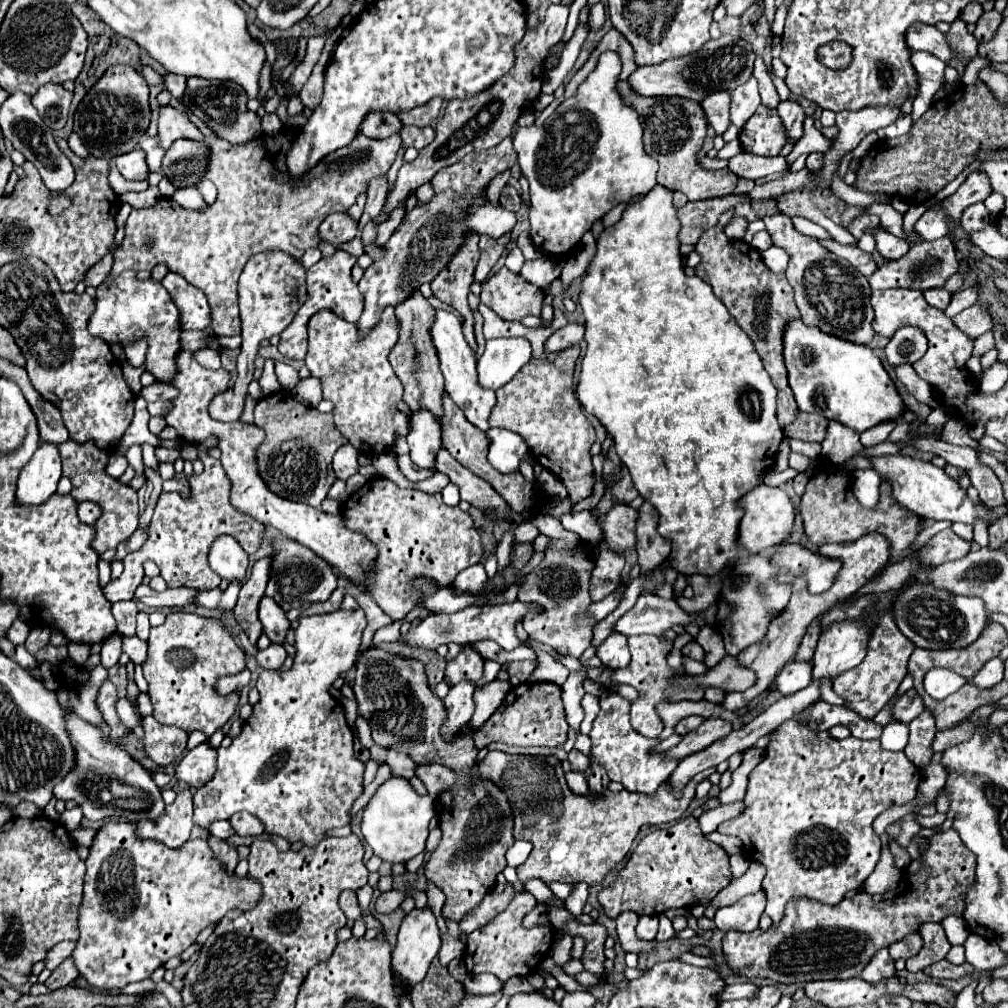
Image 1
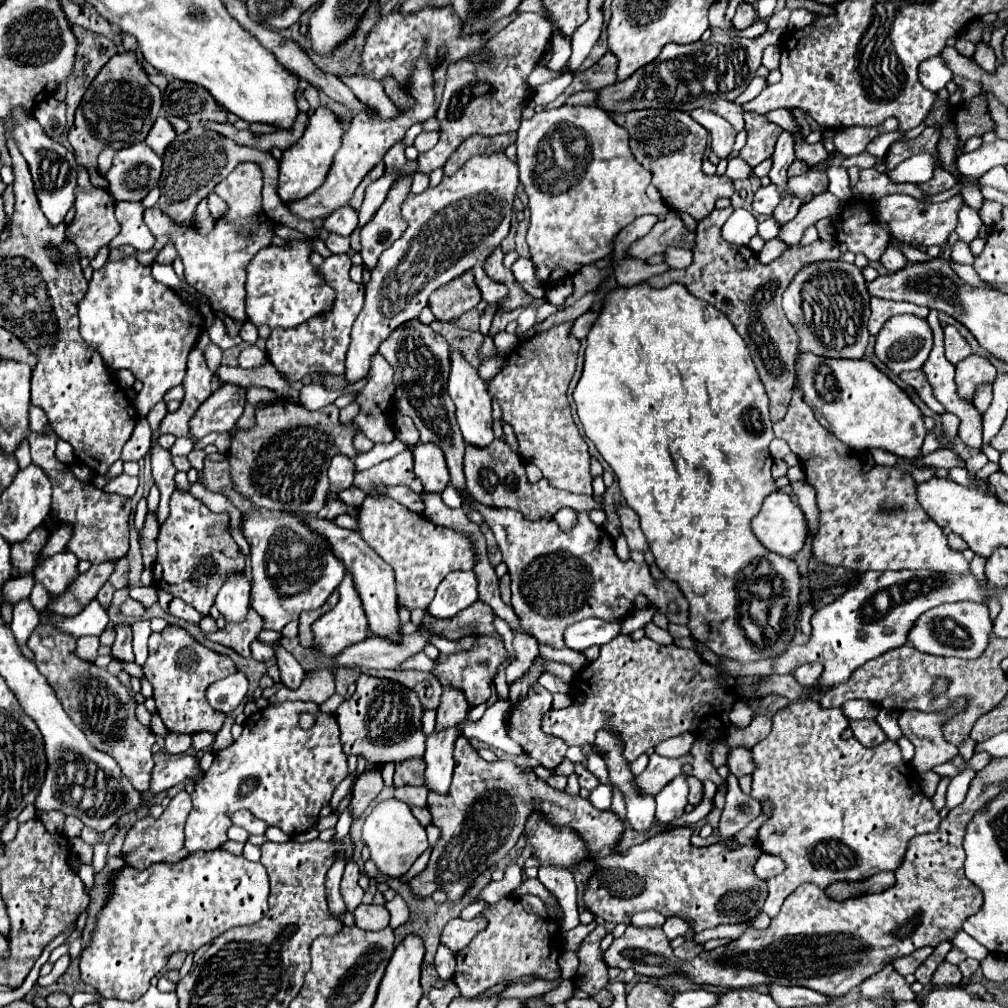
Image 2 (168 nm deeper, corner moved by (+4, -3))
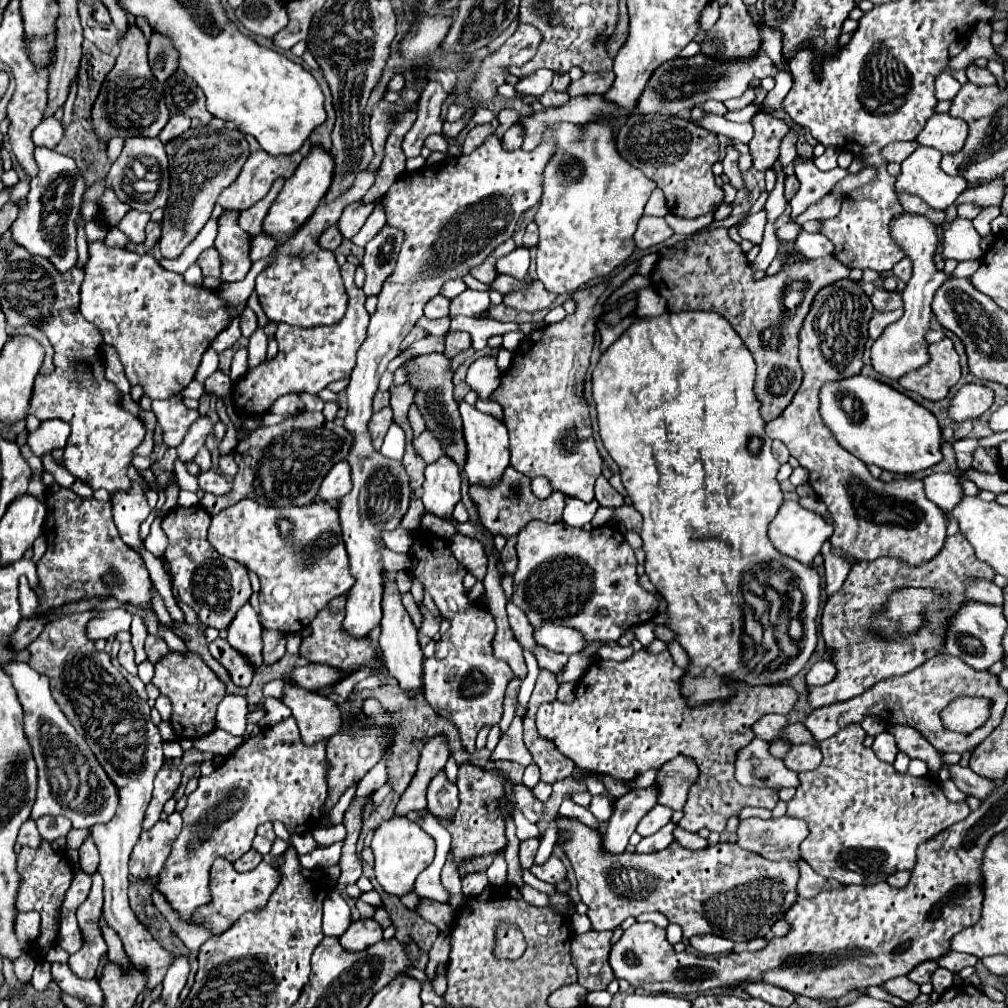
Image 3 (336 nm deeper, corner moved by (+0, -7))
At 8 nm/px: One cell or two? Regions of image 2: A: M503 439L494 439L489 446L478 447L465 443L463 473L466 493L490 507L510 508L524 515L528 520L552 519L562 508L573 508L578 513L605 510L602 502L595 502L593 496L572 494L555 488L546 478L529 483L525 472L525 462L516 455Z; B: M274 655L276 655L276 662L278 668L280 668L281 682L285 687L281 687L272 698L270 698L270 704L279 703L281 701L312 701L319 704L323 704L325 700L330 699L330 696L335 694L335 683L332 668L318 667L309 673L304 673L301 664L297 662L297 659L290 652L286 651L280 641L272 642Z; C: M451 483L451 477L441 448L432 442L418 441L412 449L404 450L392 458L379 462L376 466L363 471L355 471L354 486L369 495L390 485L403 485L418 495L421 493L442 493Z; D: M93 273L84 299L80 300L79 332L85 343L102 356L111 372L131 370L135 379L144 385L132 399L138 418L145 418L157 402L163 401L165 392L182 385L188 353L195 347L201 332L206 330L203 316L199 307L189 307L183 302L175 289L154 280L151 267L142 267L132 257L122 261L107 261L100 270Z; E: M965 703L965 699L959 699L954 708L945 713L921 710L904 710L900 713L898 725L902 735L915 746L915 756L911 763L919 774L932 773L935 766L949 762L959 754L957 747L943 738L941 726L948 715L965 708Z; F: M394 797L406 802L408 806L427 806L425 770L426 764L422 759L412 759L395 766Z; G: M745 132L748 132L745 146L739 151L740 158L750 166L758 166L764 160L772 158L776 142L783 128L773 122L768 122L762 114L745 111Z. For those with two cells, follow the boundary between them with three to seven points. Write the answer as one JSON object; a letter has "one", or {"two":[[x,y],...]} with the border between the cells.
{"A":"one","B":{"two":[[304,673],[297,688],[285,687]]},"C":{"two":[[411,449],[412,471],[419,479],[423,491]]},"D":"one","E":"one","F":{"two":[[395,787],[399,785],[425,787]]},"G":"one"}

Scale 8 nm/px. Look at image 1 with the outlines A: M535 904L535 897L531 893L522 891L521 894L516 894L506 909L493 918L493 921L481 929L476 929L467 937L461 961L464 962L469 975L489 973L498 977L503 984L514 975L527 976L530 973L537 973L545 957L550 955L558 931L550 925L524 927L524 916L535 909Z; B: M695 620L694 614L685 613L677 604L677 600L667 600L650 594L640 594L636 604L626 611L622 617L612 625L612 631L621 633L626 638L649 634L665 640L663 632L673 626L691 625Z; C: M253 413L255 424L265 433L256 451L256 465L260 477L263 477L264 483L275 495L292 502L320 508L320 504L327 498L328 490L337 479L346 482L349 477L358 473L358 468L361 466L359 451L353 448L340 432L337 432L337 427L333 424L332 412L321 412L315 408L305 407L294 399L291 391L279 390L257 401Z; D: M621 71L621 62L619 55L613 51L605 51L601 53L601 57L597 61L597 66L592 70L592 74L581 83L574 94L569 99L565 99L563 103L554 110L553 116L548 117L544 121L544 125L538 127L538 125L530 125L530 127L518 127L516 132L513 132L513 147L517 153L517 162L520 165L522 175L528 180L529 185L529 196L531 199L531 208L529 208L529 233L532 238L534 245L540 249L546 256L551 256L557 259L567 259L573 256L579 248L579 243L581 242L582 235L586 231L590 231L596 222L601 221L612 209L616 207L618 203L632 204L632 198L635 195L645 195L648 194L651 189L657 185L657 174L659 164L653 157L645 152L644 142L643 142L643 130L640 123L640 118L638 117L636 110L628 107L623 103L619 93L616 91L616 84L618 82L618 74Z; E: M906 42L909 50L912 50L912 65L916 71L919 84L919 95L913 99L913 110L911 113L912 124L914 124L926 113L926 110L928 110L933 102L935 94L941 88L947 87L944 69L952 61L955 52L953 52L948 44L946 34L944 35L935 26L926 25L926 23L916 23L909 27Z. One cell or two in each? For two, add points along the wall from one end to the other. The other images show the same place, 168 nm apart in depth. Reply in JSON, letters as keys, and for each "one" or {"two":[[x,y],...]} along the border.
{"A":"one","B":"one","C":{"two":[[348,444],[342,444],[333,454],[331,464],[337,478]]},"D":"one","E":{"two":[[912,52],[916,50],[930,52],[946,65]]}}

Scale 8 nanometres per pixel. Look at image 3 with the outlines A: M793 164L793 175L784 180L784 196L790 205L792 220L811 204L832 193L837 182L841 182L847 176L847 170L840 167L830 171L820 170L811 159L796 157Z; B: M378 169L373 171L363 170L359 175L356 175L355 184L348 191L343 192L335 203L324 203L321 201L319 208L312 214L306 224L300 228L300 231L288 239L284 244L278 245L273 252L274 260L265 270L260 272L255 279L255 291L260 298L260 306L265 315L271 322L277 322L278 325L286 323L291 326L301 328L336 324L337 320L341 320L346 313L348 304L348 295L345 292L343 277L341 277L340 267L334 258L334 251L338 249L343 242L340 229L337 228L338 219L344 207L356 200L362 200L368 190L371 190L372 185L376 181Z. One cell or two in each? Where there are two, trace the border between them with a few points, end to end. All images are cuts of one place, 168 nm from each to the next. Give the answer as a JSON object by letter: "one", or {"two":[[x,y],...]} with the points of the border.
{"A":{"two":[[793,174],[799,185],[789,203]]},"B":{"two":[[336,225],[326,227],[316,237],[316,244],[318,246],[333,253]]}}

